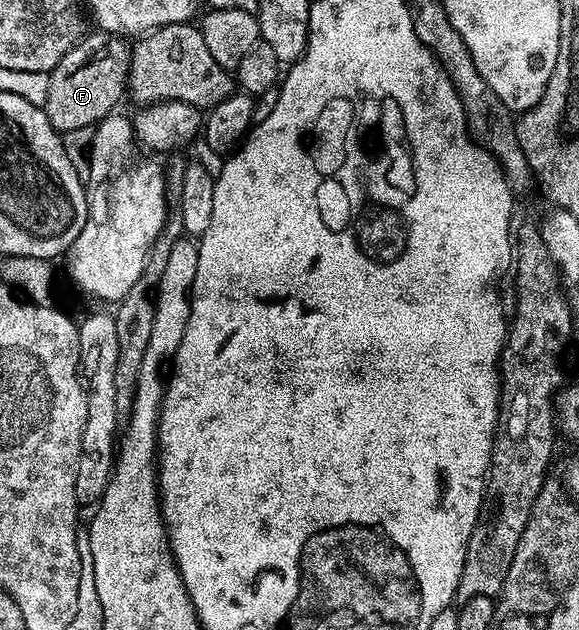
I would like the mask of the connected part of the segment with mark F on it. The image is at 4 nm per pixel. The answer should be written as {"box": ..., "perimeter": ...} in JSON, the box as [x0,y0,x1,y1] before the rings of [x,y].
{"box":[43,33,130,132],"perimeter":[[[94,33],[78,40],[48,73],[49,87],[43,109],[58,132],[96,126],[118,109],[117,101],[121,97],[126,97],[130,43],[116,34]]]}

